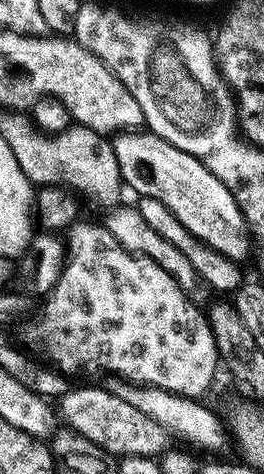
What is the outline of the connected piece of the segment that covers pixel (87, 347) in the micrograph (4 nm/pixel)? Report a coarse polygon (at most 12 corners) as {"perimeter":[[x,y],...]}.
{"perimeter":[[106,225],[66,231],[57,284],[20,324],[68,379],[199,400],[208,315]]}

